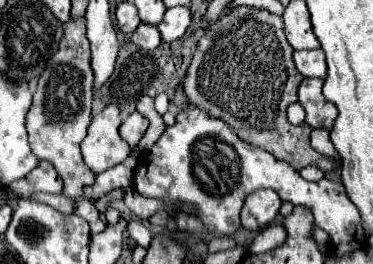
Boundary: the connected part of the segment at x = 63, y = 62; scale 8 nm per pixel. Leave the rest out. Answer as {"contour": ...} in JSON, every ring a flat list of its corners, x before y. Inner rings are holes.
{"contour":[[71,19,65,25,65,37,59,43,59,51,49,59,47,69,43,71,33,93,33,105,27,113,27,133,31,151,57,169,63,179,65,197,75,201,75,215,85,217,91,235,101,233,105,223,99,219,99,211,93,201,83,195,83,189,95,183,95,173,85,165,79,143,87,135,87,127,91,123,91,101,93,101,93,71,91,71,91,55,89,41,85,37,85,19]]}

